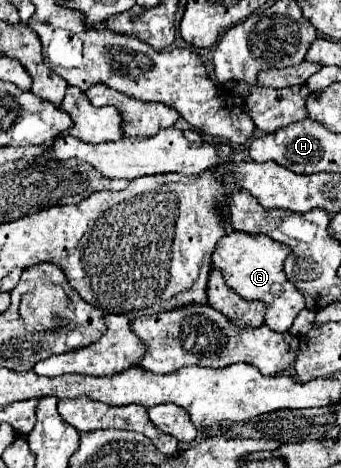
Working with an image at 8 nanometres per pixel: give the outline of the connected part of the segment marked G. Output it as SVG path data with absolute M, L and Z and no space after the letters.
M242 231L224 235L212 253L212 265L222 271L228 287L238 291L238 295L244 299L260 299L266 303L264 323L278 333L286 333L296 315L304 309L304 297L300 289L284 275L286 255L290 255L290 247L270 239L268 235L246 235Z

